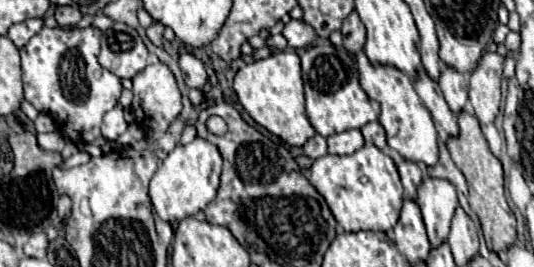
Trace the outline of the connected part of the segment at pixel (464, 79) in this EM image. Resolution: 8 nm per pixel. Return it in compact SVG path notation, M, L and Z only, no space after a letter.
M443 65L441 67L439 87L441 87L443 95L445 95L447 105L451 107L451 111L455 115L465 111L467 101L469 101L469 75L463 75L463 73Z

